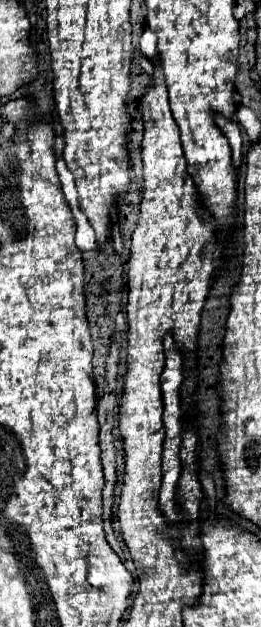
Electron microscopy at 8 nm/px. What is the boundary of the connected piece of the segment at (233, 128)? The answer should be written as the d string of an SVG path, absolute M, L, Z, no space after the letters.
M216 117L218 127L224 131L224 135L230 141L232 153L234 153L234 165L238 167L242 163L242 135L240 135L240 127L236 121L228 121L226 117Z

